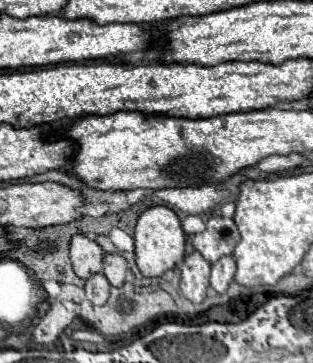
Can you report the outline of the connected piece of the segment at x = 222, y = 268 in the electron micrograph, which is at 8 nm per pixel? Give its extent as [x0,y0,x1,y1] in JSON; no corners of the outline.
[209,257,235,293]

